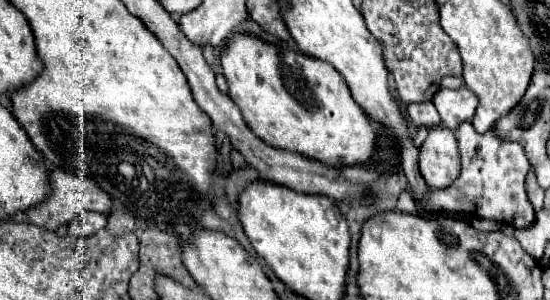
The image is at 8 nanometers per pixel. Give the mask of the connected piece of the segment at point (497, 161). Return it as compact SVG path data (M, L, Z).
M464 122L454 130L458 140L462 174L450 190L430 190L430 208L440 212L462 212L476 218L498 220L514 228L528 228L534 222L534 208L526 196L524 178L530 170L530 162L518 142L502 140L494 130L478 134L470 122Z

